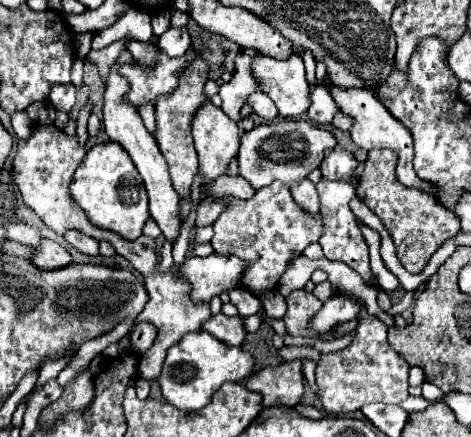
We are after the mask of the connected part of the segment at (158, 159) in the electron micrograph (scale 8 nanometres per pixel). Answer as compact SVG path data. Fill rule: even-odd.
M122 52L120 58L110 66L110 72L108 72L108 78L106 78L106 90L104 90L104 130L106 130L108 138L122 144L122 148L132 158L136 170L140 172L142 180L144 180L144 186L146 186L146 192L148 192L148 198L150 198L152 218L160 226L162 234L168 240L174 240L180 234L180 222L182 222L180 208L178 208L178 192L172 188L166 160L162 158L154 136L146 130L138 108L128 100L130 82L120 74L120 68L124 64L134 64L134 58L132 58L130 52Z

